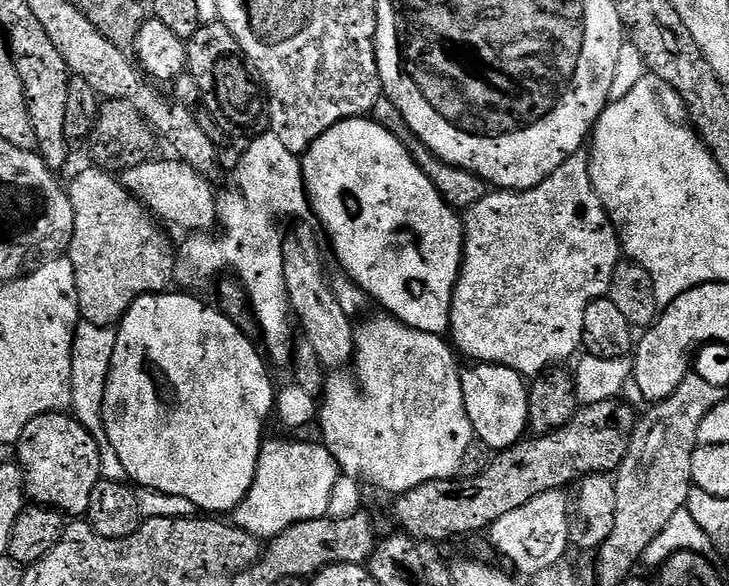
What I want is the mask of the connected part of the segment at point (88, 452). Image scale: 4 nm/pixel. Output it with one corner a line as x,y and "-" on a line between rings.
49,412
46,415
40,415
29,422
26,430
22,430
20,439
14,445
17,456
15,459
20,465
23,487
33,503
56,509
68,516
72,514
74,518
87,515
94,486
102,478
102,468
97,439
92,439
86,432
87,429
79,424
75,417
66,412

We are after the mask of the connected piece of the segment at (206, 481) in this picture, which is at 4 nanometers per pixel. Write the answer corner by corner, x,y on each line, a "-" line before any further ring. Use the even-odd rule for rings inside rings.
153,294
140,296
130,306
130,310
121,318
115,336
113,358
108,366
108,385
104,390
104,400
99,414
100,424
104,426
105,441
111,444
125,466
126,477
133,485
141,489
160,492
162,495
188,499
204,514
232,514
246,499
256,478
256,466
262,451
260,431
264,428
264,415
274,408
273,393
268,393
268,376
264,373
265,357
256,353
256,348
240,333
235,319
225,316
215,307
207,308
200,300
192,296
168,296

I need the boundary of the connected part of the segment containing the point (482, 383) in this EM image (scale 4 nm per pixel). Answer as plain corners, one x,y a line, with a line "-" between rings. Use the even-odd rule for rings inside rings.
473,363
463,369
461,390
465,406
475,432
475,439
491,450
512,448
525,439
529,431
529,385
525,377
504,364

